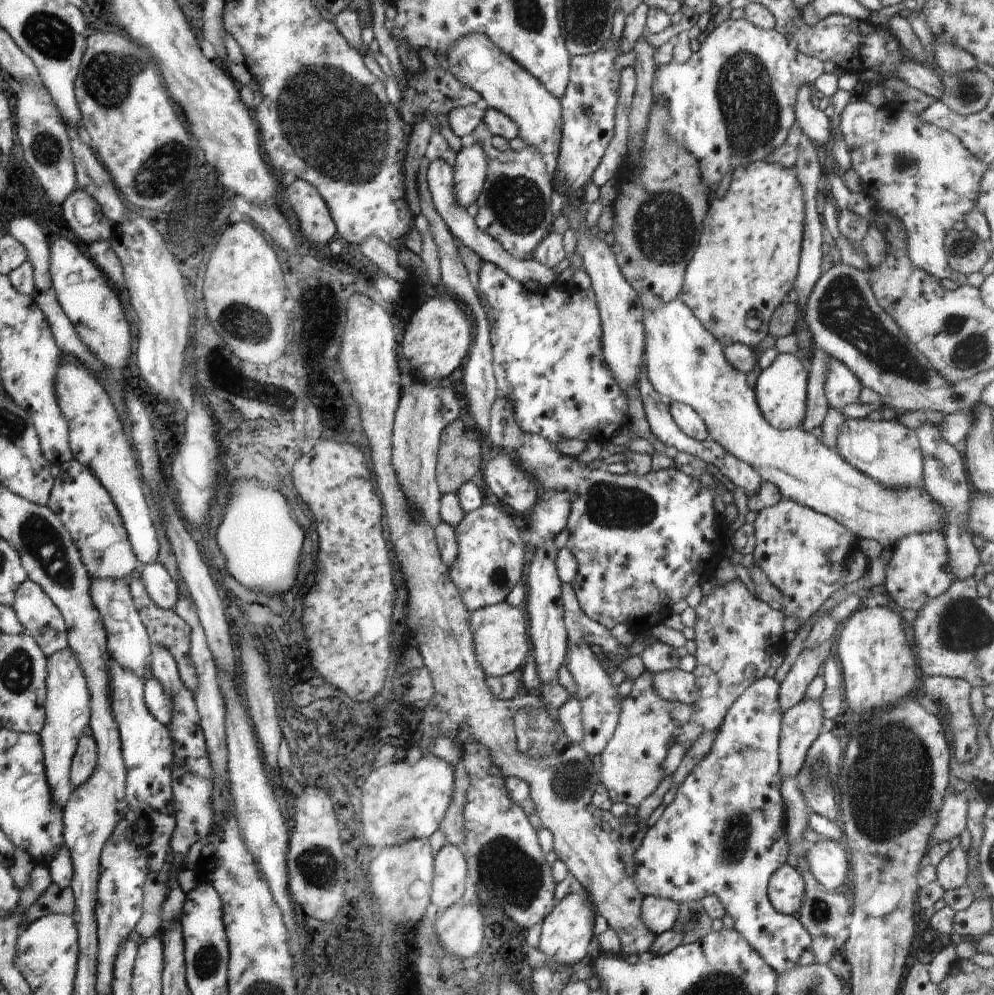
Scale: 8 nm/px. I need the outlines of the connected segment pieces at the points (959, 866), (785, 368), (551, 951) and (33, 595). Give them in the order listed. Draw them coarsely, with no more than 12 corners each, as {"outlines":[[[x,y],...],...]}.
{"outlines":[[[958,846],[936,867],[944,891],[969,878],[968,852]],[[778,353],[755,395],[772,428],[800,426],[808,371]],[[569,892],[541,922],[537,949],[563,967],[592,954],[596,910]],[[32,579],[11,607],[48,657],[68,646],[60,609]]]}

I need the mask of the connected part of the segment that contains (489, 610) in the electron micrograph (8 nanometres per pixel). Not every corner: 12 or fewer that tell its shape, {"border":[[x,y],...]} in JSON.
{"border":[[506,601],[471,613],[476,660],[487,677],[520,670],[526,612]]}

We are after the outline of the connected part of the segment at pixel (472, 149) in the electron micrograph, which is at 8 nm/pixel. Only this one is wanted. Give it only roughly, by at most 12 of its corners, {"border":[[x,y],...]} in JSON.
{"border":[[479,143],[462,147],[453,193],[466,208],[479,197],[488,159]]}

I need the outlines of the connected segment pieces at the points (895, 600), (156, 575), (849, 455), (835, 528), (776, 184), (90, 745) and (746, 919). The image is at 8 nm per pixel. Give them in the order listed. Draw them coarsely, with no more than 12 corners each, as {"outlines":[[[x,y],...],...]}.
{"outlines":[[[942,532],[888,551],[885,583],[898,611],[917,612],[957,580]],[[162,563],[140,565],[138,576],[157,607],[172,609],[179,584]],[[846,419],[835,450],[885,487],[923,489],[918,435]],[[783,498],[750,558],[800,629],[837,590],[856,536]],[[756,161],[709,202],[677,296],[754,349],[799,269],[803,192]],[[87,731],[78,740],[71,784],[80,787],[98,766],[98,742]],[[780,683],[728,709],[634,853],[645,897],[714,895],[779,975],[815,962],[786,863]]]}

